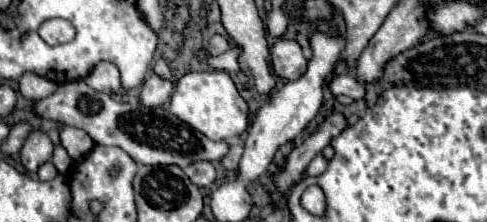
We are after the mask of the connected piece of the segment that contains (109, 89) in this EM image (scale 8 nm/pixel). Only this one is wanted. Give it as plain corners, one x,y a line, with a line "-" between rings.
98,62
84,80
90,88
106,94
114,94
120,90
120,72
112,62

